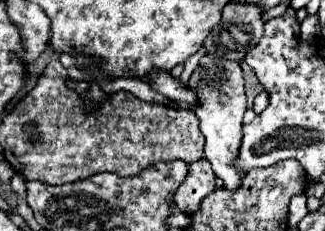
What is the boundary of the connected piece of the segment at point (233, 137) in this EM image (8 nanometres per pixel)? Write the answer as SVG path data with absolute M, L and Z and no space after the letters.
M204 55L194 69L188 87L200 97L200 109L194 109L200 119L200 133L206 139L204 155L210 161L216 177L222 181L226 189L238 189L244 175L236 173L232 163L238 157L240 141L242 141L242 117L246 111L246 95L244 95L244 73L238 61L228 61L222 57Z

